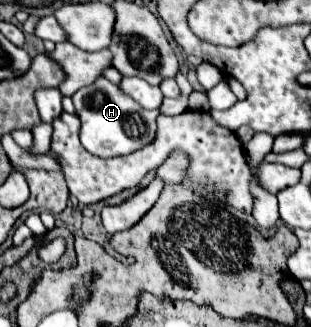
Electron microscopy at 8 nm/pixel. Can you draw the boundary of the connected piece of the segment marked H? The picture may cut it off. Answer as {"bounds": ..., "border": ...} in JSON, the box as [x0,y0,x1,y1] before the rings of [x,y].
{"bounds":[73,78,159,158],"border":[[[97,78],[93,84],[73,94],[73,104],[81,120],[79,140],[93,156],[99,158],[123,156],[141,150],[145,148],[145,144],[153,142],[153,136],[157,132],[155,120],[159,116],[159,110],[141,108],[141,104],[137,104],[129,94],[121,92],[121,88],[109,82],[107,78]]]}

